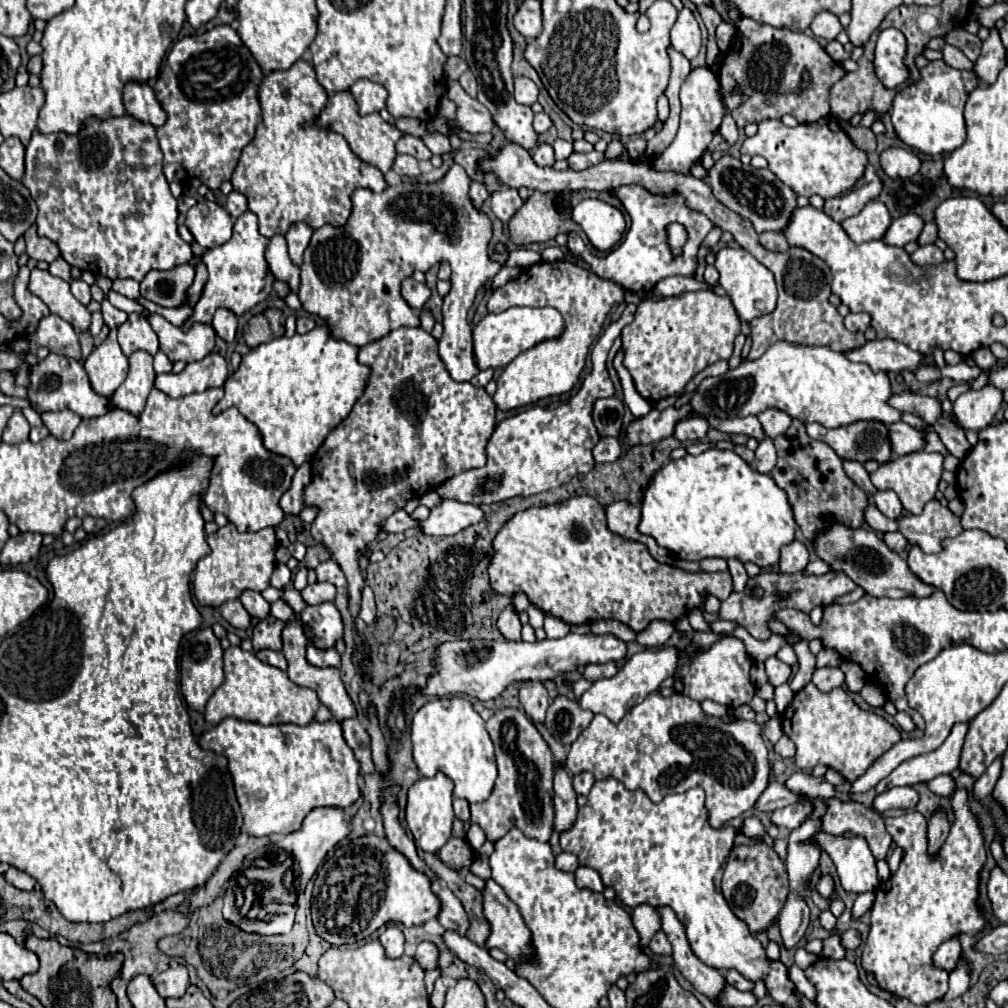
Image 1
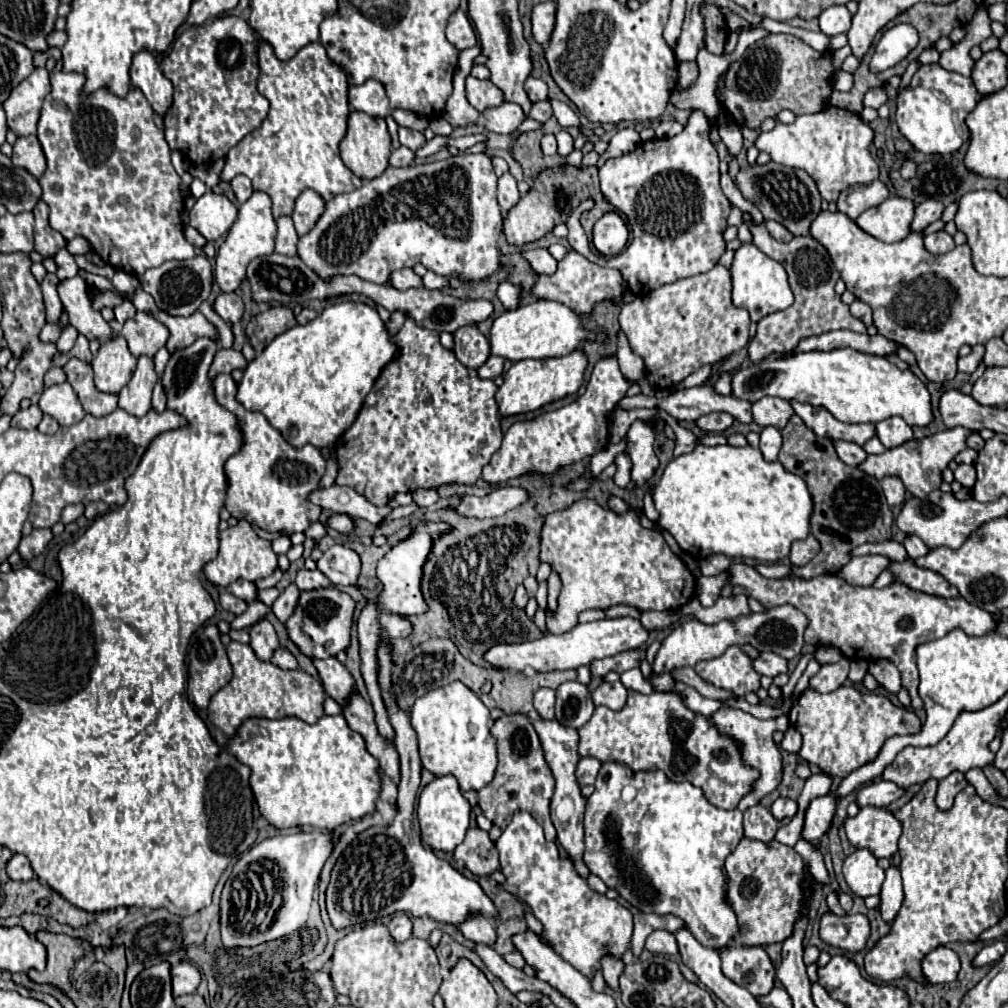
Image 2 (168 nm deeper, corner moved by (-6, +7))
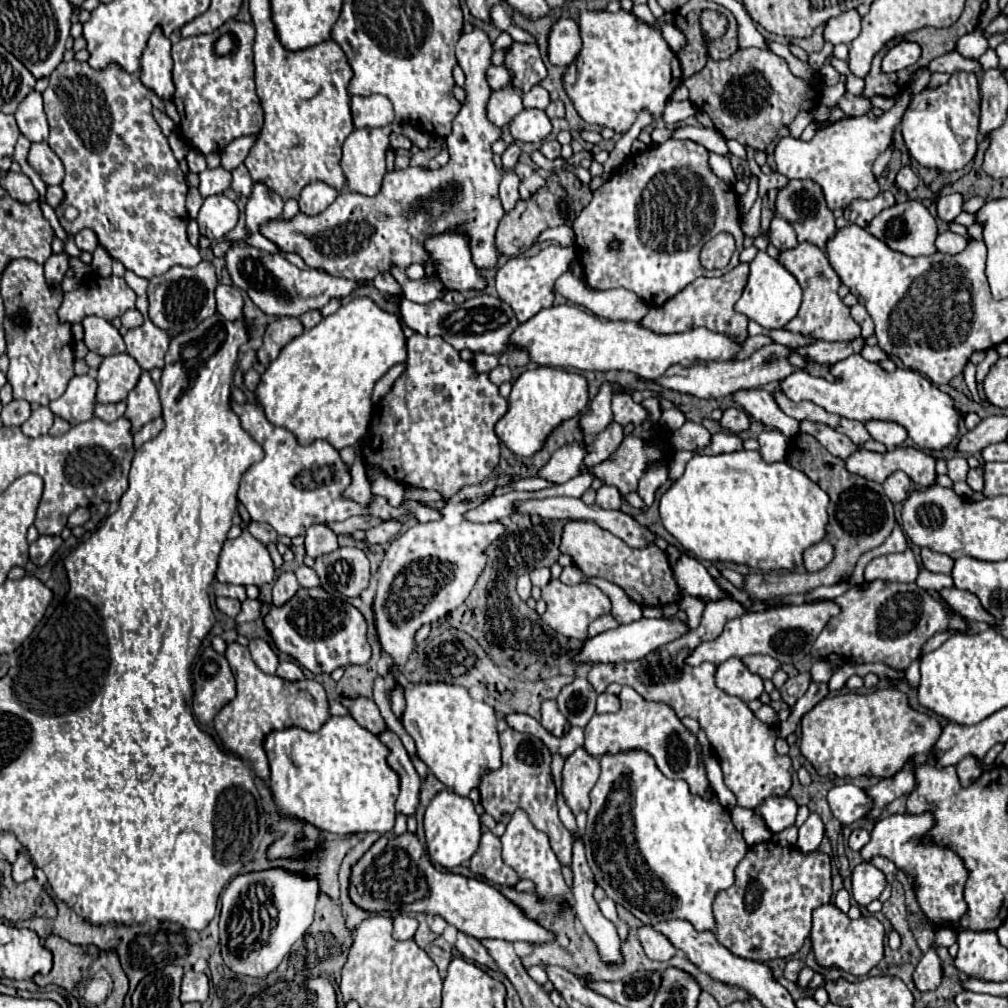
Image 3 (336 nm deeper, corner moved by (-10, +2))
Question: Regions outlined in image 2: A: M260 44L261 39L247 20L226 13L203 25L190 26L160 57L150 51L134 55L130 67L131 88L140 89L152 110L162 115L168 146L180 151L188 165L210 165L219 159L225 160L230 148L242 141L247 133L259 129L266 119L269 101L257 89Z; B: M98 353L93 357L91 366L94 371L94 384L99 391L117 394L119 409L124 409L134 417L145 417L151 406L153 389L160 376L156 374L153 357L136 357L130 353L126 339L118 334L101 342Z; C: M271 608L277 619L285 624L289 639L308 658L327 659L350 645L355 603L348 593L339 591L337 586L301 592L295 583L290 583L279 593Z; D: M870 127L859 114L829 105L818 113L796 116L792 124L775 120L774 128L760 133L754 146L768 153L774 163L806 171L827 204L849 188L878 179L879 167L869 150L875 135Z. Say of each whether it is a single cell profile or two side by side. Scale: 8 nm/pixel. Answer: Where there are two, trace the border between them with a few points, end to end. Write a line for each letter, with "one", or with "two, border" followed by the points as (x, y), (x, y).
A: two, border (159, 57), (159, 68), (172, 86), (172, 102), (163, 113), (163, 116)
B: two, border (137, 357), (135, 369), (129, 381), (117, 394)
C: two, border (300, 591), (297, 605), (286, 623)
D: one

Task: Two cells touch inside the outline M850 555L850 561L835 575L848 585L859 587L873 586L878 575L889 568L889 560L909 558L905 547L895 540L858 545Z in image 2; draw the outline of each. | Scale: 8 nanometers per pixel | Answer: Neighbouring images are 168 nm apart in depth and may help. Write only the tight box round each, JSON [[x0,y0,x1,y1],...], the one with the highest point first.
[[850,540,909,561],[837,555,889,587]]

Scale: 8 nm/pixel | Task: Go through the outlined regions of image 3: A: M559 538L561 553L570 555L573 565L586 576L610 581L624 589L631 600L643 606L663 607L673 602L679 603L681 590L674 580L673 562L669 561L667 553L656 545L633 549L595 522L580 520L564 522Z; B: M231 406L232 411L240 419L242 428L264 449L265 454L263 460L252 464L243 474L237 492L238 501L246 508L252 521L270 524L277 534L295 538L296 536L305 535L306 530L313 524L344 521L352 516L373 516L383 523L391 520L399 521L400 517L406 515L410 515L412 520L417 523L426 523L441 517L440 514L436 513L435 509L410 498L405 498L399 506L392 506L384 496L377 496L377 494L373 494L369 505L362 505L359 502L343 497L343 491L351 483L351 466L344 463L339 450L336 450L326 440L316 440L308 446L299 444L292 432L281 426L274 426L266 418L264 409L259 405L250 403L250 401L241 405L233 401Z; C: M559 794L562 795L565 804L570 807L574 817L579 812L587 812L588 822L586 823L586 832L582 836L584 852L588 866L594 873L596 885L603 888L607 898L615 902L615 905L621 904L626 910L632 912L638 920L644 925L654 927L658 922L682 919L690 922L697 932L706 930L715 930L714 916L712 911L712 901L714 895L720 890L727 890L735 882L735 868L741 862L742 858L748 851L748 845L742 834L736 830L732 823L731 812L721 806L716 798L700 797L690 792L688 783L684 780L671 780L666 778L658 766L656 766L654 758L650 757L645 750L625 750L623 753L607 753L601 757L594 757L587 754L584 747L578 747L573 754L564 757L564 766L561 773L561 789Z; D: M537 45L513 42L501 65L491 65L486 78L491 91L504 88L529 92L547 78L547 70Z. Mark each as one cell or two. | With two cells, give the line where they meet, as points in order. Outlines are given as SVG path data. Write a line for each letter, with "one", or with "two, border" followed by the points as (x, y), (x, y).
A: one
B: one
C: two, border (599, 757), (600, 773), (589, 793), (590, 803), (587, 811)
D: two, border (503, 62), (510, 71), (513, 88)

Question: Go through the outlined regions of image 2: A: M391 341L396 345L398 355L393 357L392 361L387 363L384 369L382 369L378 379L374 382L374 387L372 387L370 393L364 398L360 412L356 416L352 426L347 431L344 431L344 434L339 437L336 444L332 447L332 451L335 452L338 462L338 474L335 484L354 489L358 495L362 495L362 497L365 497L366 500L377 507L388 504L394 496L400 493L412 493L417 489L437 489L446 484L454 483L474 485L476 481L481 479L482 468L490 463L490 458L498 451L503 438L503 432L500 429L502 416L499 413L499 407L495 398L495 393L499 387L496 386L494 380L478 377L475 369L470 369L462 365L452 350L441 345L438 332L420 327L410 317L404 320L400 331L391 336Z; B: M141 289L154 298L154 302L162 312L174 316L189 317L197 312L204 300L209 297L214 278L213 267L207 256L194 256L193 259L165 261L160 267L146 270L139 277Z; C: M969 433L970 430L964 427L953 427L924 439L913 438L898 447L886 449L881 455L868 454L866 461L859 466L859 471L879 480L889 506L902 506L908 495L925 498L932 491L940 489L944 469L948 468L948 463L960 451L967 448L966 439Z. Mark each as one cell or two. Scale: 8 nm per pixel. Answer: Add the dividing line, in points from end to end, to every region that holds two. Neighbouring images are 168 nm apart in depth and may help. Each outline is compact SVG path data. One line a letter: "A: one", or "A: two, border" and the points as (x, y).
A: one
B: one
C: two, border (879, 480), (883, 476), (896, 476), (908, 494)

